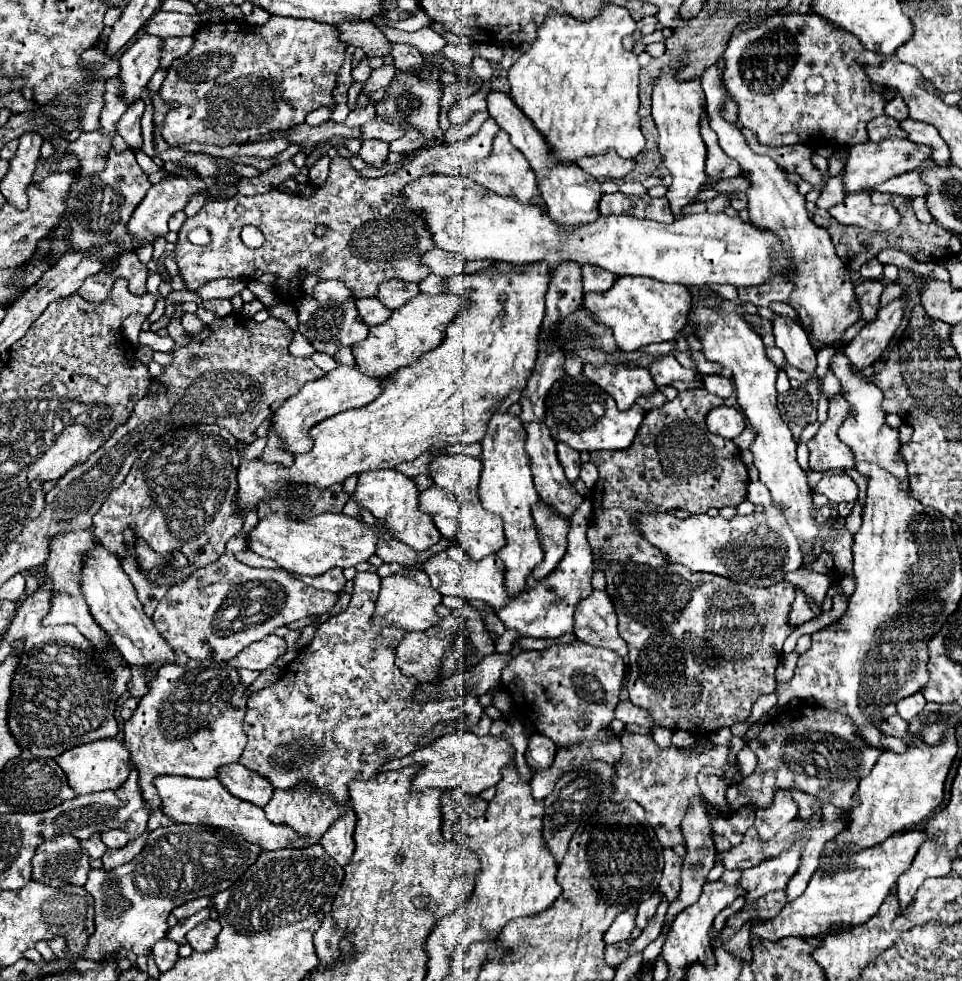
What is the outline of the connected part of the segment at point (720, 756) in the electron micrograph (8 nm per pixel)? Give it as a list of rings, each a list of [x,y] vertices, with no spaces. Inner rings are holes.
[[[624,731],[620,735],[622,741],[622,757],[616,763],[616,779],[614,779],[614,795],[612,801],[626,801],[632,799],[646,809],[646,821],[654,827],[658,841],[664,847],[674,847],[684,843],[684,835],[680,829],[684,811],[694,795],[700,795],[696,775],[704,766],[722,767],[729,754],[728,747],[706,745],[706,751],[694,757],[684,755],[676,745],[660,747],[652,739],[652,735],[638,735]]]

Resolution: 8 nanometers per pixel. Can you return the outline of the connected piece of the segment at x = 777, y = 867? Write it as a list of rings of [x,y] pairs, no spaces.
[[[796,843],[790,849],[786,849],[780,857],[768,859],[756,867],[744,869],[738,885],[744,887],[746,901],[756,901],[766,893],[786,889],[790,877],[796,873],[800,865],[800,849],[802,849],[802,843]]]

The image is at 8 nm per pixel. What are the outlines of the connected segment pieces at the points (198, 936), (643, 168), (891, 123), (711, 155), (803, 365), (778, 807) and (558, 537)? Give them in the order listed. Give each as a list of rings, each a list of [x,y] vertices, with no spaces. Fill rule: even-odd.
[[[206,919],[204,923],[196,925],[188,931],[186,939],[194,951],[210,951],[216,945],[216,935],[220,933],[220,923],[216,919]]]
[[[642,151],[636,157],[636,167],[632,173],[624,177],[624,181],[638,181],[644,187],[654,187],[654,185],[670,185],[672,177],[666,167],[660,167],[660,153],[658,151]]]
[[[882,115],[868,123],[868,137],[870,137],[870,141],[882,141],[886,137],[906,137],[906,135],[904,135],[904,131],[900,131],[896,119]]]
[[[704,107],[704,115],[702,115],[702,121],[700,121],[700,127],[702,127],[702,137],[704,137],[704,143],[706,143],[706,149],[708,149],[708,159],[706,159],[708,181],[712,179],[712,183],[718,183],[722,179],[738,177],[740,175],[740,165],[734,159],[730,159],[718,147],[718,137],[716,137],[716,133],[708,125],[706,107]]]
[[[778,313],[772,319],[772,327],[776,337],[776,347],[784,351],[788,363],[812,375],[816,371],[816,353],[808,343],[806,331],[794,319]]]
[[[776,789],[772,805],[756,811],[756,831],[762,841],[768,841],[776,831],[798,815],[798,805],[792,801],[790,789]]]
[[[537,501],[531,508],[532,519],[536,523],[536,529],[540,531],[542,547],[544,547],[544,561],[532,571],[536,579],[546,577],[554,571],[554,567],[560,563],[560,559],[566,553],[568,543],[568,527],[570,523],[556,513],[550,511],[550,507],[542,501]]]

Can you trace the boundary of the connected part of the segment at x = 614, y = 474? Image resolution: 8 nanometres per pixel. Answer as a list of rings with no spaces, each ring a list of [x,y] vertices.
[[[688,389],[676,395],[676,399],[666,401],[662,407],[652,409],[644,415],[644,421],[640,425],[640,431],[636,433],[636,439],[632,447],[624,451],[592,451],[590,461],[598,467],[600,479],[592,487],[592,507],[594,507],[594,519],[592,527],[588,529],[588,543],[592,545],[594,557],[600,561],[608,559],[620,559],[622,563],[644,563],[650,567],[660,567],[668,561],[664,561],[664,555],[656,551],[642,535],[636,531],[632,523],[632,515],[636,511],[644,513],[658,513],[658,511],[676,511],[684,509],[688,513],[706,513],[710,507],[722,509],[722,507],[738,507],[746,499],[748,489],[748,469],[740,459],[740,449],[718,435],[712,435],[706,431],[704,417],[710,409],[724,405],[724,399],[710,395],[706,389]]]

